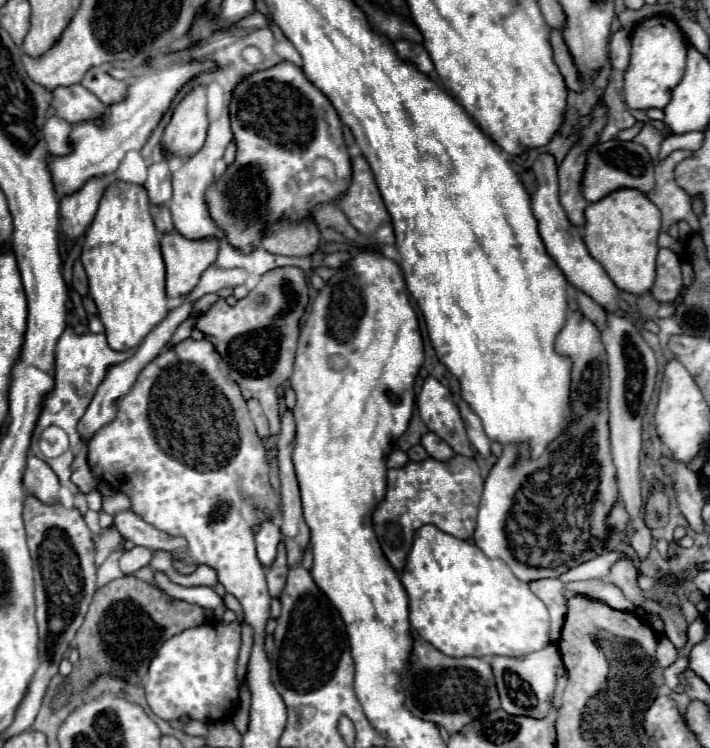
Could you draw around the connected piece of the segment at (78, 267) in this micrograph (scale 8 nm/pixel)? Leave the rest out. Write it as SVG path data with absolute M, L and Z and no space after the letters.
M76 260L76 262L74 262L72 286L74 286L74 290L76 290L80 296L88 294L88 278L86 278L86 272L84 272L84 268L82 268L82 262L80 262L80 260Z

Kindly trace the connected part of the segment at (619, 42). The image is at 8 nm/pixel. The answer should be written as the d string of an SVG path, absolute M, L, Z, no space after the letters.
M618 30L610 36L610 62L612 68L620 74L626 72L630 60L630 32Z

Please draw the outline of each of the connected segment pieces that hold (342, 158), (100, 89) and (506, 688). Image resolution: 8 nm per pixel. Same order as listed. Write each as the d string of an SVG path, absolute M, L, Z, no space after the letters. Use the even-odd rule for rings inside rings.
M280 62L272 68L252 72L244 80L240 80L232 92L230 102L230 118L232 118L232 134L238 146L236 160L232 166L224 170L224 174L208 188L206 200L210 206L210 216L214 222L226 232L228 242L244 252L250 252L260 236L272 220L290 218L298 220L300 216L308 216L308 204L316 204L316 200L336 200L336 196L344 194L348 188L348 180L352 178L348 148L342 138L342 122L334 112L328 98L304 76L302 68L292 62ZM316 158L328 158L336 168L336 178L310 178L308 182L300 180L300 172L308 168Z
M90 68L82 80L82 86L88 88L92 94L96 94L108 106L126 100L128 82L114 80L112 76L102 72L102 68Z
M550 644L548 648L526 656L526 660L512 660L504 656L490 658L496 672L496 686L500 692L502 710L514 716L530 716L530 718L546 718L550 708L554 708L552 700L556 694L556 670L562 664L558 648Z

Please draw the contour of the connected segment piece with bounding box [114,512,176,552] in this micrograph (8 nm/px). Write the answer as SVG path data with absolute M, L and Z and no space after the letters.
M122 512L114 516L114 526L122 534L122 538L132 540L136 546L144 546L152 552L156 550L174 550L176 538L164 536L164 532L156 532L156 528L144 524L138 516L132 512Z

